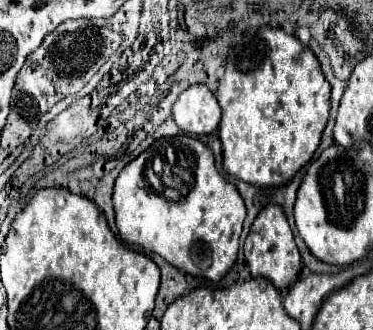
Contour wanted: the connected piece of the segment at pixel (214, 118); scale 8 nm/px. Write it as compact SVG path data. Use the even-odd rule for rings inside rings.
M193 84L179 94L173 104L173 120L191 134L211 134L221 120L215 94L205 84Z

